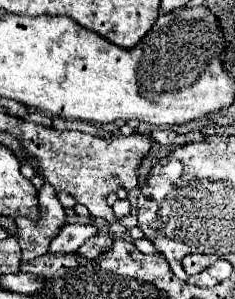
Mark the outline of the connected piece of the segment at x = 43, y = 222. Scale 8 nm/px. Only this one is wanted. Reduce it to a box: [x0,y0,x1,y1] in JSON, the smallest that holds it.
[16,183,66,259]

